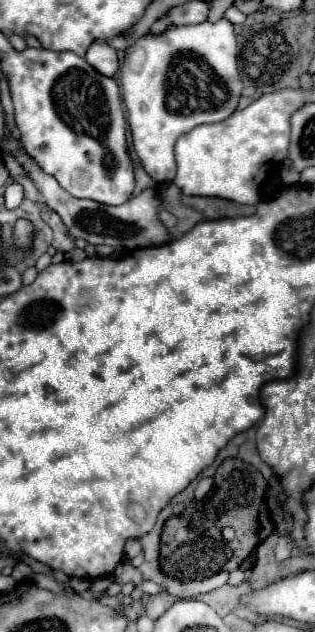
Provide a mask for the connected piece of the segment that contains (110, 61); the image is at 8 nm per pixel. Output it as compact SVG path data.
M95 41L85 55L87 63L93 65L101 75L105 77L113 77L119 69L119 59L117 59L117 51L113 47L109 47L105 41Z

